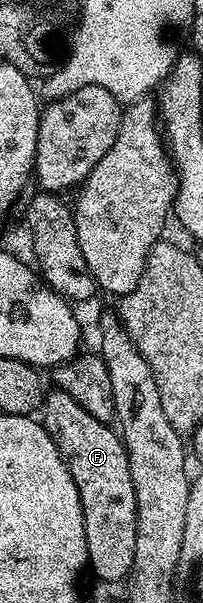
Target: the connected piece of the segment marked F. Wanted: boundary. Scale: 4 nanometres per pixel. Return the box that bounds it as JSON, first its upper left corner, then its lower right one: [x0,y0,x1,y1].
[39,388,137,581]

